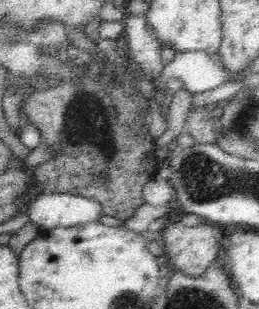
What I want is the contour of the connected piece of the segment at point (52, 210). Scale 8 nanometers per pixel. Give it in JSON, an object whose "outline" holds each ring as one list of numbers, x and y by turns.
{"outline":[[44,191,28,204,24,214,29,217,28,222,51,229,97,221,102,215,102,208,85,195]]}

